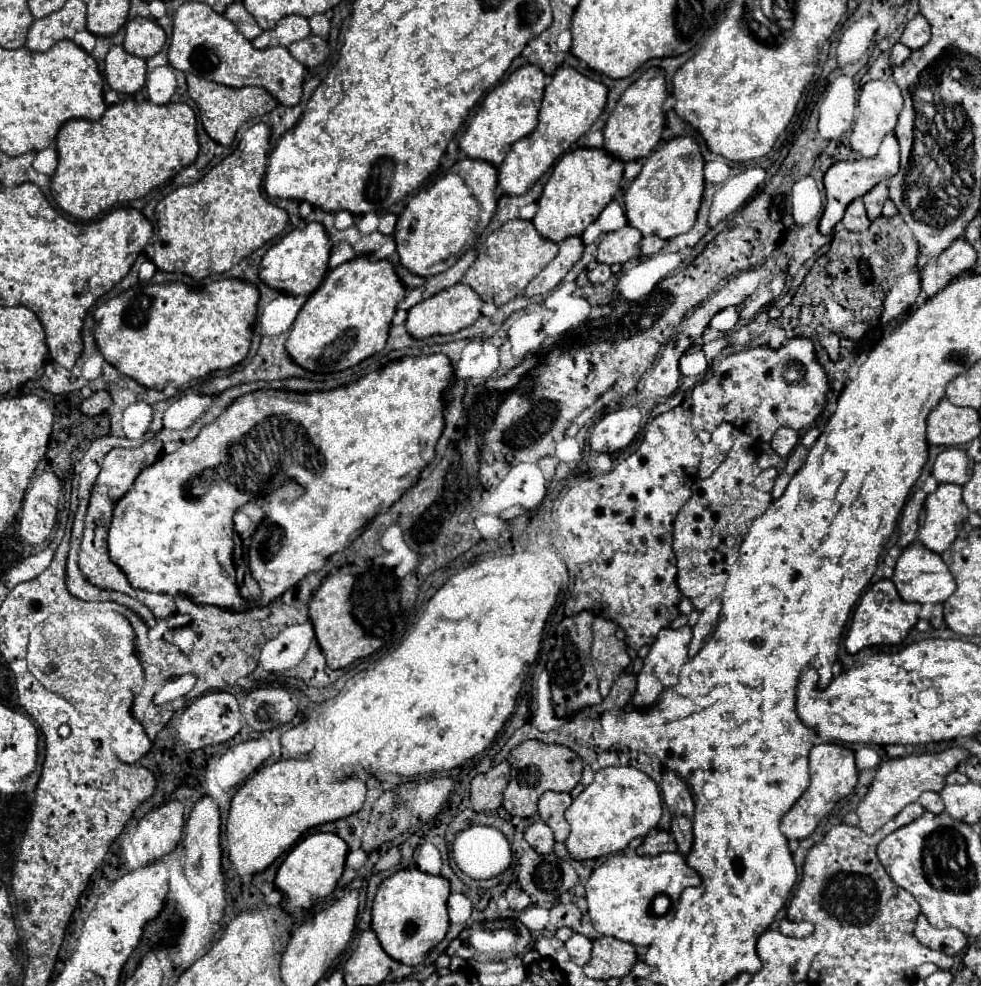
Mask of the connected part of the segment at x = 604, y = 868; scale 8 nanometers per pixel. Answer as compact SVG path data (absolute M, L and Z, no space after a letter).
M615 853L605 858L586 879L586 913L600 935L610 935L630 945L648 947L658 933L656 921L660 919L660 915L654 915L652 909L654 897L664 893L672 901L678 901L682 889L688 885L698 885L700 877L686 865L686 859L680 853L662 853L654 857Z

